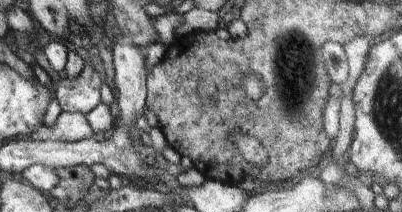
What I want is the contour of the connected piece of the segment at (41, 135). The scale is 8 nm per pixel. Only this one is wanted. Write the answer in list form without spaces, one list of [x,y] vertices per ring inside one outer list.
[[[62,112],[54,125],[38,127],[36,133],[28,140],[61,141],[62,143],[76,143],[83,139],[92,138],[92,128],[86,121],[86,116],[76,112]]]

